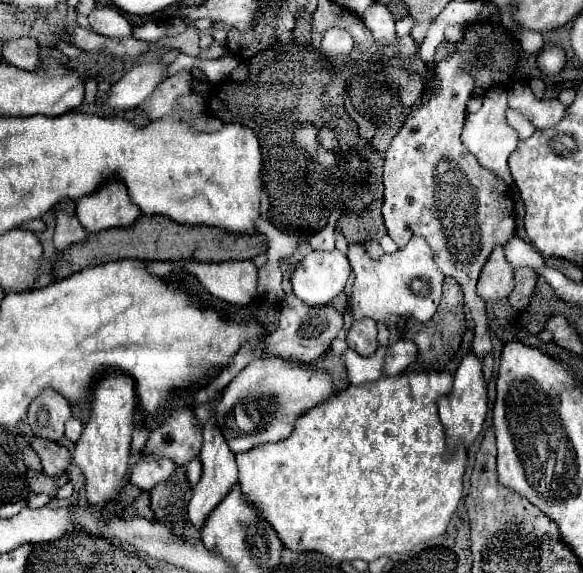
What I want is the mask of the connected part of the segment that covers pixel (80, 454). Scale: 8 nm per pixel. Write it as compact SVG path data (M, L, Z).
M111 372L101 380L97 380L93 388L91 416L73 452L73 460L85 476L85 496L91 508L115 500L117 494L127 486L125 476L129 470L129 444L133 432L135 402L137 402L135 380L127 374Z

